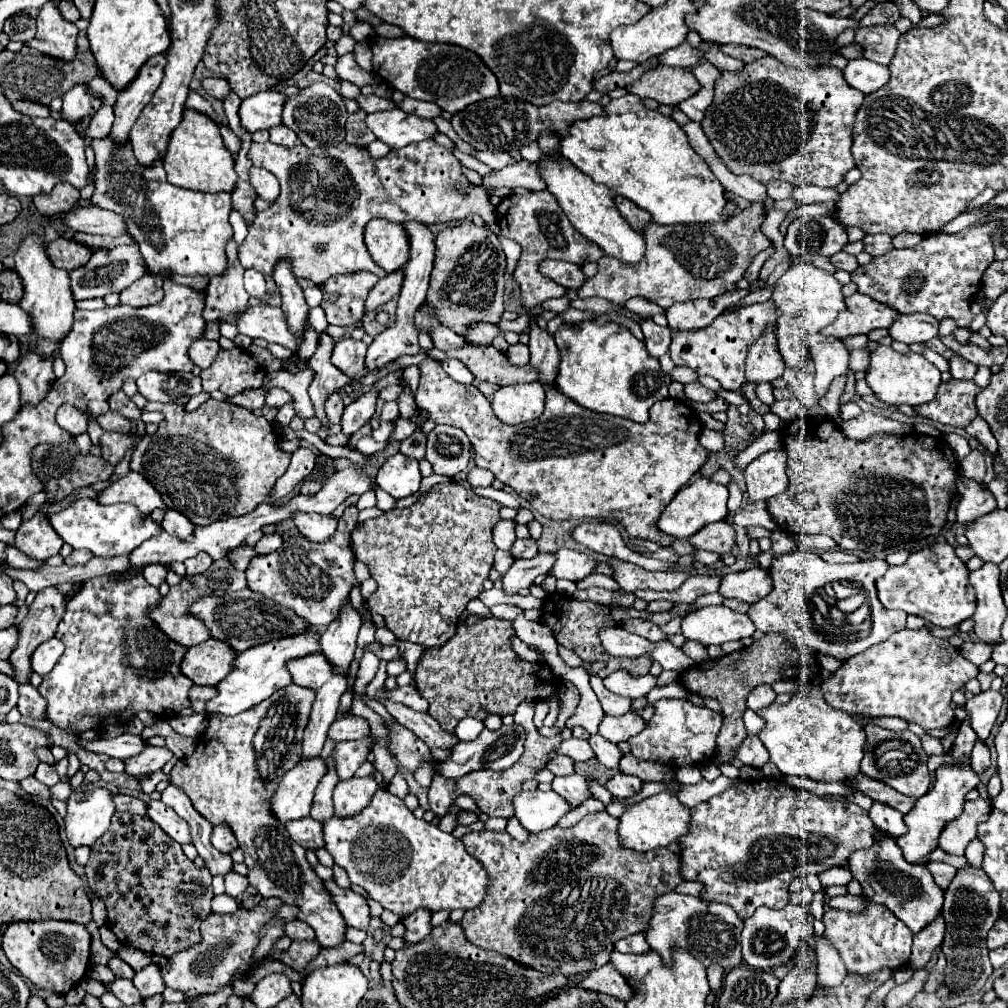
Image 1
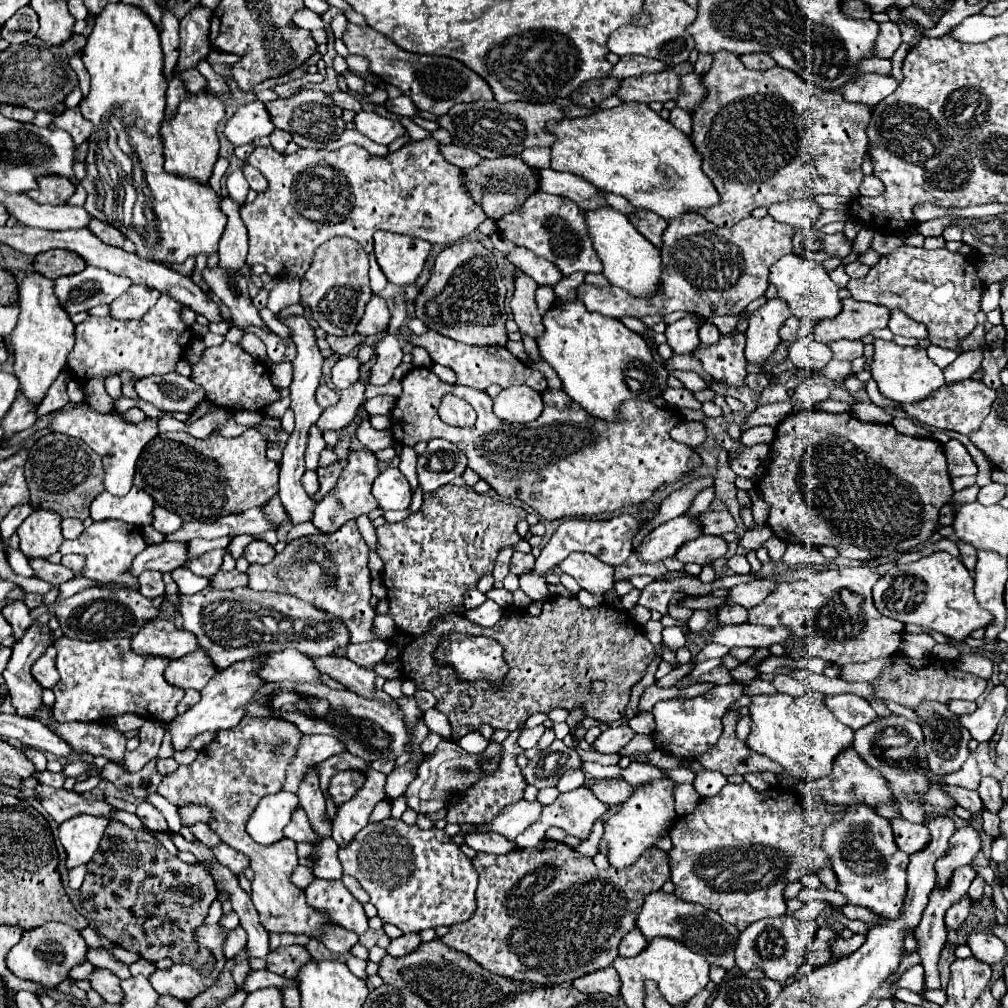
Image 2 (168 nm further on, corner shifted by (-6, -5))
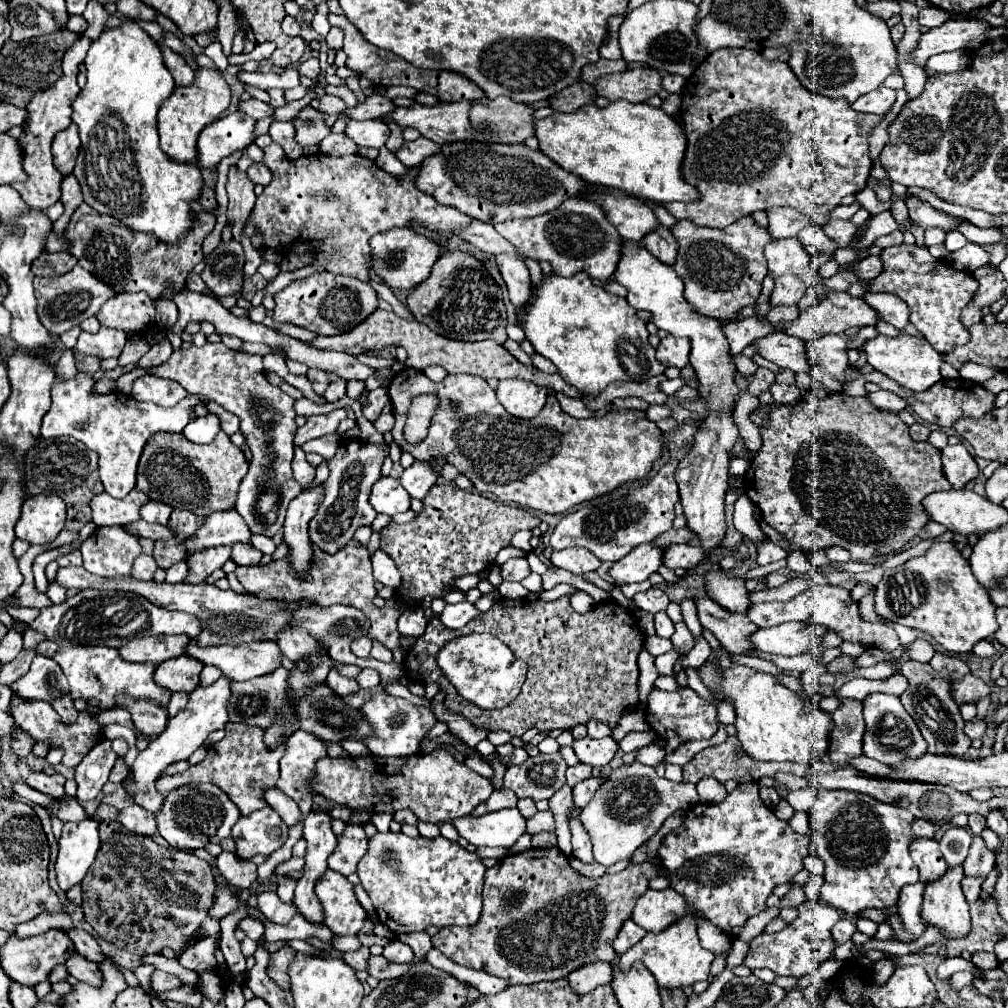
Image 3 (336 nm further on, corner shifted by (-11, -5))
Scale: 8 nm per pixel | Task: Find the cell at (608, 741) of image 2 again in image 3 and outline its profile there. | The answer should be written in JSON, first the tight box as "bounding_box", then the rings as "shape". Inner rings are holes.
{"bounding_box":[572,736,618,766],"shape":[[[586,736],[582,740],[574,740],[572,748],[584,764],[606,766],[618,752],[618,742],[612,736],[606,736],[600,740],[592,740]]]}

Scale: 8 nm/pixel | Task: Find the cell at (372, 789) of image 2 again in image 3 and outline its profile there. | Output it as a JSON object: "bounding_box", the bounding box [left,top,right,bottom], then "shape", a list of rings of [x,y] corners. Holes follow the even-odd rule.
{"bounding_box":[328,824,368,876],"shape":[[[348,824],[344,832],[338,836],[338,846],[328,858],[328,866],[344,876],[350,876],[356,872],[358,860],[366,852],[368,838],[364,834],[364,828],[360,824]]]}

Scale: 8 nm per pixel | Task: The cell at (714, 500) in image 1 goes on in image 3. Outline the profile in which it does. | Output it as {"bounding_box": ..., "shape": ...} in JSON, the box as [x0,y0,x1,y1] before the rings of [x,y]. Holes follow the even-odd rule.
{"bounding_box":[610,542,666,586],"shape":[[[654,542],[636,546],[626,558],[622,558],[610,568],[610,576],[616,580],[616,586],[626,582],[642,582],[652,572],[658,572],[664,552],[666,546],[656,546]]]}

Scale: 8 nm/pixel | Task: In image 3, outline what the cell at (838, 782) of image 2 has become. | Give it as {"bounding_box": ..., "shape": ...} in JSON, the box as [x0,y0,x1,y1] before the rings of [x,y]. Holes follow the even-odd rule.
{"bounding_box":[830,698,866,766],"shape":[[[844,698],[832,718],[834,730],[830,734],[830,760],[834,766],[850,766],[852,758],[862,756],[862,738],[866,732],[862,702]]]}

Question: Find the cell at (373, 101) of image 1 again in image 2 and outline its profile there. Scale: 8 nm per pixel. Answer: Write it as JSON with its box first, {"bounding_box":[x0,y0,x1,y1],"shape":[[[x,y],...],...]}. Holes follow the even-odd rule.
{"bounding_box":[329,90,361,112],"shape":[[[341,90],[329,92],[329,96],[333,98],[333,104],[337,104],[341,110],[353,110],[353,112],[359,112],[359,110],[361,110],[359,102],[357,102],[353,96],[349,96],[349,94],[341,92]]]}

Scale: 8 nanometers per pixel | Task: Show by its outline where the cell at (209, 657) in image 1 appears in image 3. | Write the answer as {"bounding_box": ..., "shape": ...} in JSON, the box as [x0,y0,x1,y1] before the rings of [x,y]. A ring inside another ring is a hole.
{"bounding_box":[154,654,204,694],"shape":[[[182,654],[178,658],[158,664],[154,672],[154,680],[168,690],[190,694],[194,688],[198,688],[202,668],[204,666],[196,662],[196,658],[186,658],[186,654]]]}

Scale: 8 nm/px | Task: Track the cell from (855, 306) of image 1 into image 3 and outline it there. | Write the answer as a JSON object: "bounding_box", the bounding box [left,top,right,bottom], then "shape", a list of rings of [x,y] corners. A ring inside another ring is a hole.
{"bounding_box":[786,292,880,342],"shape":[[[830,292],[826,300],[820,300],[806,312],[800,312],[800,316],[786,326],[786,334],[802,338],[806,342],[814,342],[814,338],[822,338],[826,334],[844,334],[848,328],[876,326],[878,322],[880,318],[876,310],[864,298],[852,298],[846,292]]]}

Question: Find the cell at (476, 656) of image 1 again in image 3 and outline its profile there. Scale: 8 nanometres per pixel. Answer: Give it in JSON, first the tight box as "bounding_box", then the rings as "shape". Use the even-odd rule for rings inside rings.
{"bounding_box":[402,596,644,736],"shape":[[[562,596],[554,602],[500,598],[488,612],[466,624],[462,630],[446,628],[442,622],[438,622],[438,616],[434,616],[416,644],[406,650],[402,668],[404,676],[412,682],[436,682],[446,694],[446,710],[488,732],[506,730],[512,736],[522,736],[528,728],[534,726],[540,730],[570,730],[578,724],[588,724],[590,720],[600,720],[614,728],[624,714],[634,712],[638,706],[640,672],[636,658],[642,646],[644,634],[634,614],[624,610],[620,604],[612,604],[612,600],[592,606],[592,610],[586,614],[578,614],[572,610],[568,596]],[[470,632],[490,632],[494,636],[502,636],[502,642],[528,664],[528,676],[522,692],[506,708],[482,710],[478,706],[470,706],[470,702],[466,702],[458,690],[446,682],[442,670],[438,670],[438,650],[448,640],[452,640],[454,634]]]}

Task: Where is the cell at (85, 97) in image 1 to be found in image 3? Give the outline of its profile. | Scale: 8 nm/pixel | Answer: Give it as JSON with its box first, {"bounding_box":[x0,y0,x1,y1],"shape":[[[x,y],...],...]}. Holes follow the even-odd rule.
{"bounding_box":[52,124,78,176],"shape":[[[70,124],[66,130],[60,130],[54,136],[52,142],[52,154],[54,154],[54,166],[66,176],[74,170],[76,158],[78,158],[78,128]]]}

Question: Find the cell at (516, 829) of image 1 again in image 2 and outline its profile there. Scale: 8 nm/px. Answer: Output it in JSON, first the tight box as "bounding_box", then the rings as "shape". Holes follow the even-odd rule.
{"bounding_box":[515,786,607,848],"shape":[[[581,786],[581,788],[577,788],[577,790],[559,794],[553,804],[545,806],[543,812],[541,812],[541,816],[539,816],[539,820],[537,820],[535,824],[531,824],[523,834],[519,834],[517,840],[515,840],[515,844],[517,844],[517,848],[533,848],[533,846],[539,844],[539,840],[545,838],[545,830],[551,828],[551,826],[557,826],[557,828],[561,828],[565,834],[575,836],[579,842],[583,842],[583,840],[589,838],[589,834],[591,834],[591,830],[593,830],[593,824],[595,824],[605,812],[607,812],[607,806],[601,804],[601,802],[597,802],[597,798],[593,798],[593,792],[591,792],[589,788]]]}

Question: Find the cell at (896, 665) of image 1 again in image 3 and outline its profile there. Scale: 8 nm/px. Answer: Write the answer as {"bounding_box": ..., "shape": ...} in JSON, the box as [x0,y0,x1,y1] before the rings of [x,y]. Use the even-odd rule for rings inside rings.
{"bounding_box":[950,674,990,704],"shape":[[[966,674],[964,678],[950,684],[950,694],[958,704],[978,704],[982,698],[990,696],[990,686],[976,674]]]}

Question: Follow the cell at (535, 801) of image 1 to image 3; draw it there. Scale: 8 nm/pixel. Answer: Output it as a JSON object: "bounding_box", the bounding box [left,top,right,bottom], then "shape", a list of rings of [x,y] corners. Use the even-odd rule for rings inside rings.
{"bounding_box":[452,808,526,848],"shape":[[[506,808],[484,816],[462,816],[452,822],[462,838],[474,846],[510,848],[526,832],[526,818],[518,808]]]}

